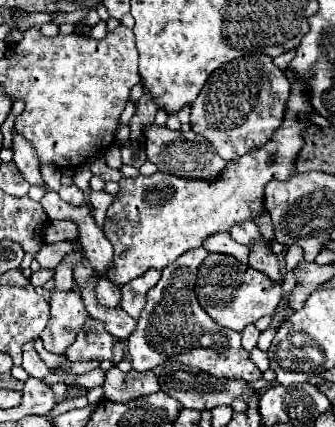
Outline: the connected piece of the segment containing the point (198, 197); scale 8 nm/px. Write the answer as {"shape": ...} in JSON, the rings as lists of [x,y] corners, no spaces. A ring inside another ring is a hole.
{"shape":[[[293,77],[291,83],[285,119],[273,133],[273,139],[269,139],[265,147],[257,147],[257,151],[249,151],[249,155],[229,161],[215,179],[185,179],[157,171],[149,177],[137,175],[119,181],[121,189],[105,221],[105,235],[115,247],[113,269],[107,271],[107,275],[115,285],[125,285],[141,277],[147,269],[163,271],[185,251],[201,247],[209,235],[221,231],[229,233],[233,225],[265,213],[265,203],[261,203],[265,185],[273,179],[285,181],[295,173],[293,159],[297,159],[297,151],[301,151],[301,131],[311,125],[311,121],[299,119],[301,113],[313,113],[309,89],[299,77]]]}

